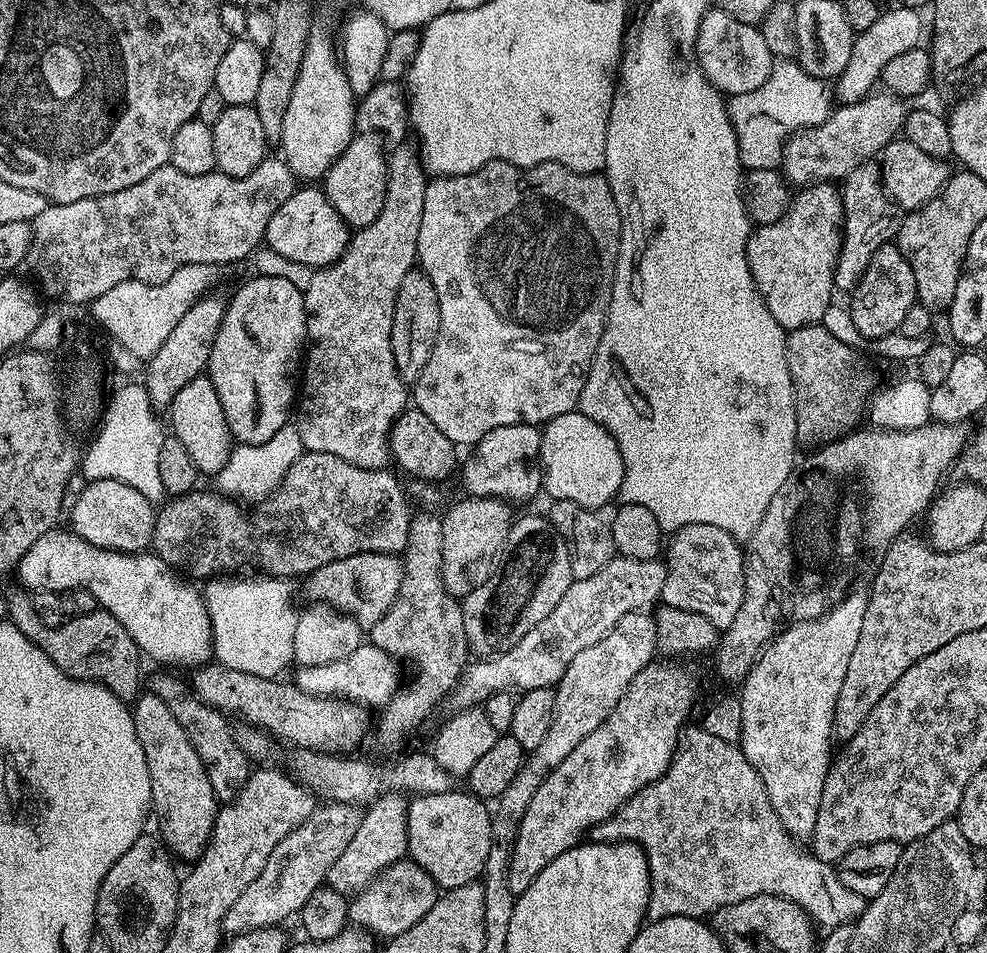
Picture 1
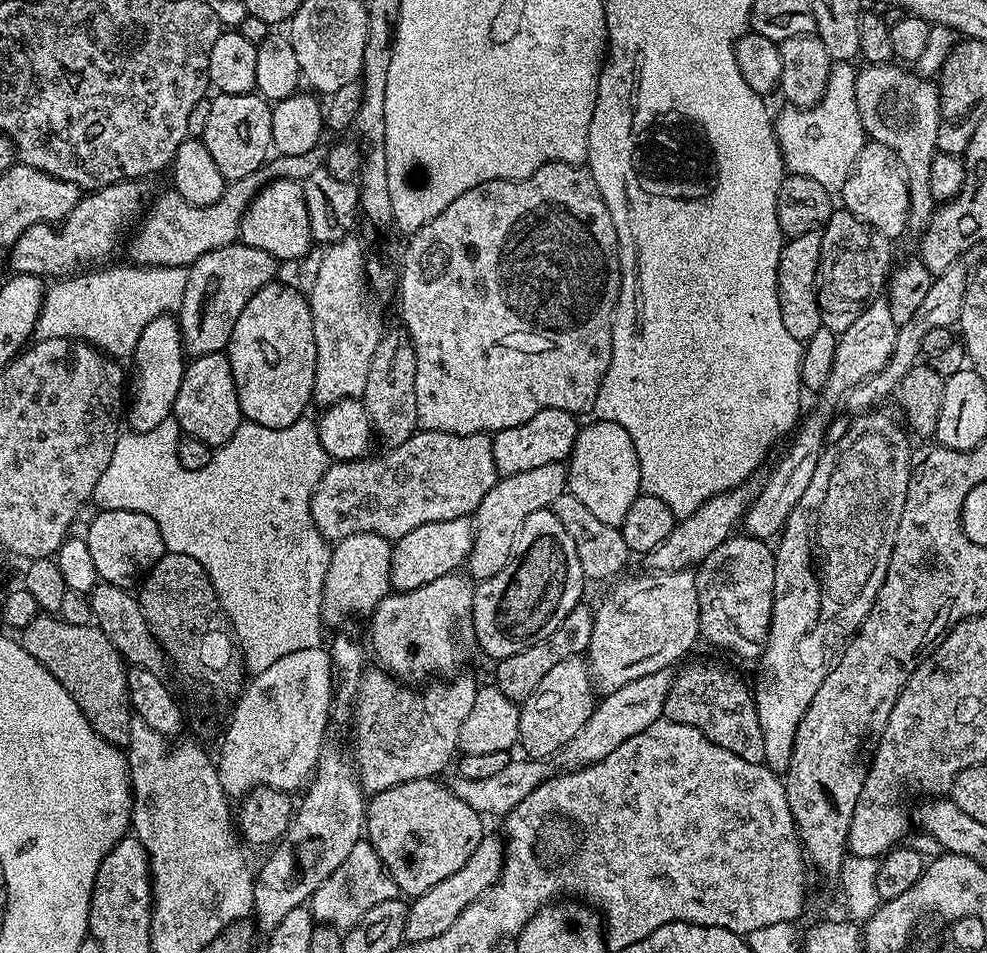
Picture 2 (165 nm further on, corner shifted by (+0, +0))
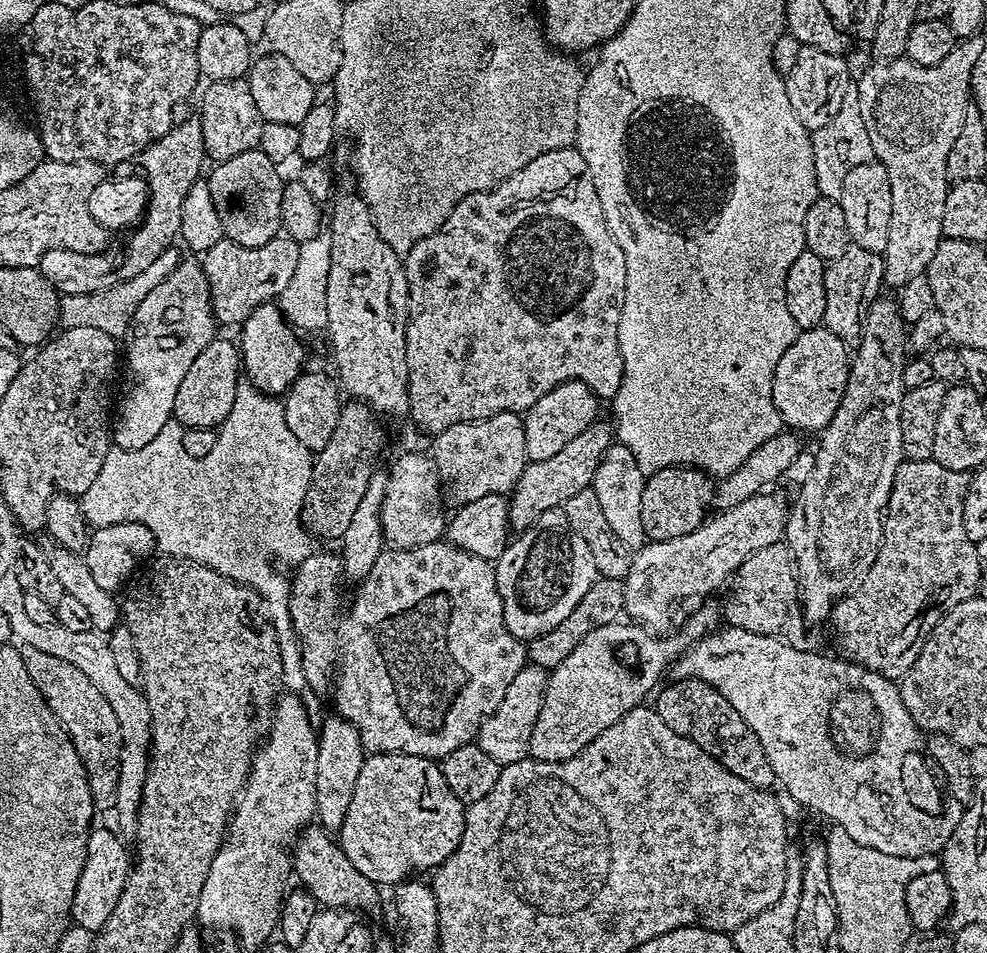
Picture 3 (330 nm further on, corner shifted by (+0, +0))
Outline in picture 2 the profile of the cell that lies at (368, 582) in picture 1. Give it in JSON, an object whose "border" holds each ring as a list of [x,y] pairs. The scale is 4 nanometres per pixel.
{"border":[[[466,516],[450,518],[446,522],[426,522],[426,526],[410,530],[410,534],[395,541],[392,549],[391,587],[398,592],[409,592],[434,582],[434,578],[453,575],[459,569],[456,567],[467,561],[473,535],[473,521]]]}

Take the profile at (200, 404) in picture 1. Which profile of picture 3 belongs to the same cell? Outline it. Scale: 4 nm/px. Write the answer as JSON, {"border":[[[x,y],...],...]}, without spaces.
{"border":[[[217,338],[211,340],[194,358],[186,379],[178,389],[178,399],[174,401],[172,415],[181,426],[186,428],[214,428],[227,420],[230,410],[234,410],[234,398],[242,386],[242,357],[237,341]]]}

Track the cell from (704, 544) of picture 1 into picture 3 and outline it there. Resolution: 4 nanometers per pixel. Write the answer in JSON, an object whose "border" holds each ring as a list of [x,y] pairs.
{"border":[[[787,543],[762,546],[762,550],[750,554],[750,558],[746,558],[746,562],[742,562],[742,566],[738,566],[738,570],[732,573],[732,579],[723,596],[722,616],[733,628],[781,638],[796,638],[792,636],[800,636],[806,629],[796,569]]]}

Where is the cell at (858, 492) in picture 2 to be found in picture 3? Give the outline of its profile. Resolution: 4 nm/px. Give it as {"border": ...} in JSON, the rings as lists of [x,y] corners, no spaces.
{"border":[[[878,298],[868,307],[864,334],[855,349],[856,357],[853,355],[850,360],[848,385],[842,394],[841,404],[829,424],[819,433],[820,449],[816,452],[816,461],[796,496],[796,504],[794,500],[791,505],[788,524],[784,528],[784,540],[792,551],[792,562],[796,569],[802,615],[809,625],[819,620],[827,621],[836,601],[848,595],[859,584],[866,570],[874,566],[884,533],[882,513],[888,506],[894,474],[904,460],[900,403],[906,391],[902,382],[906,363],[906,325],[895,299],[884,299]]]}

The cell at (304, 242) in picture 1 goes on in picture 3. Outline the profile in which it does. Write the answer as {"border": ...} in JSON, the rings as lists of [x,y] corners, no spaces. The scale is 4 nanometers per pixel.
{"border":[[[259,150],[243,152],[229,160],[221,160],[215,165],[212,173],[207,173],[206,182],[210,186],[210,194],[214,194],[214,206],[218,206],[218,218],[222,218],[225,237],[242,246],[262,246],[275,236],[281,235],[282,194],[285,181],[280,180],[281,169],[266,154]]]}

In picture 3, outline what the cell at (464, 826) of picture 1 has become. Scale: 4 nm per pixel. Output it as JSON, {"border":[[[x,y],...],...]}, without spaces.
{"border":[[[373,752],[364,757],[364,765],[358,774],[358,782],[354,786],[354,798],[350,798],[350,810],[346,812],[344,825],[338,829],[338,843],[346,854],[346,858],[350,858],[350,862],[354,862],[354,866],[358,870],[362,870],[362,874],[366,874],[366,878],[370,878],[378,886],[385,886],[384,884],[396,886],[417,874],[424,874],[420,872],[426,871],[425,873],[427,873],[429,870],[439,868],[441,864],[451,858],[454,850],[460,845],[460,839],[464,833],[465,811],[465,805],[461,804],[460,799],[454,794],[454,790],[450,790],[444,777],[443,767],[437,761],[428,760],[425,756],[407,756],[401,752]]]}

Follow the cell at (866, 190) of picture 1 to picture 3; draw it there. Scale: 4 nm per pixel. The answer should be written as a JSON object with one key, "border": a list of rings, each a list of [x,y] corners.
{"border":[[[850,243],[845,252],[824,266],[824,282],[826,286],[826,302],[823,327],[836,334],[844,345],[852,346],[864,334],[864,319],[868,307],[881,295],[880,288],[884,284],[884,258],[881,253],[871,252]]]}

